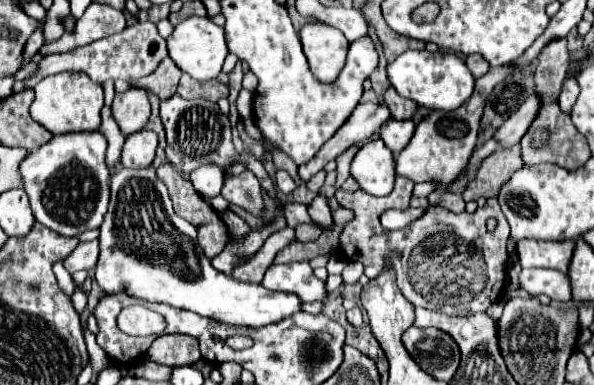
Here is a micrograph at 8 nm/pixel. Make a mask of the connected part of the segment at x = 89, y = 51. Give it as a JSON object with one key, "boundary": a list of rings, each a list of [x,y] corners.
{"boundary":[[[136,22],[134,26],[126,26],[122,32],[112,34],[112,36],[102,38],[102,40],[96,40],[96,42],[92,42],[88,46],[80,46],[80,48],[74,48],[74,50],[64,52],[64,54],[44,56],[38,62],[36,74],[24,80],[24,88],[32,90],[42,78],[46,78],[50,74],[64,72],[64,70],[84,72],[94,82],[100,82],[100,84],[106,82],[106,80],[118,80],[118,78],[132,84],[132,82],[136,82],[136,80],[140,80],[144,76],[150,76],[166,56],[168,56],[166,40],[158,34],[156,24],[154,22]]]}

